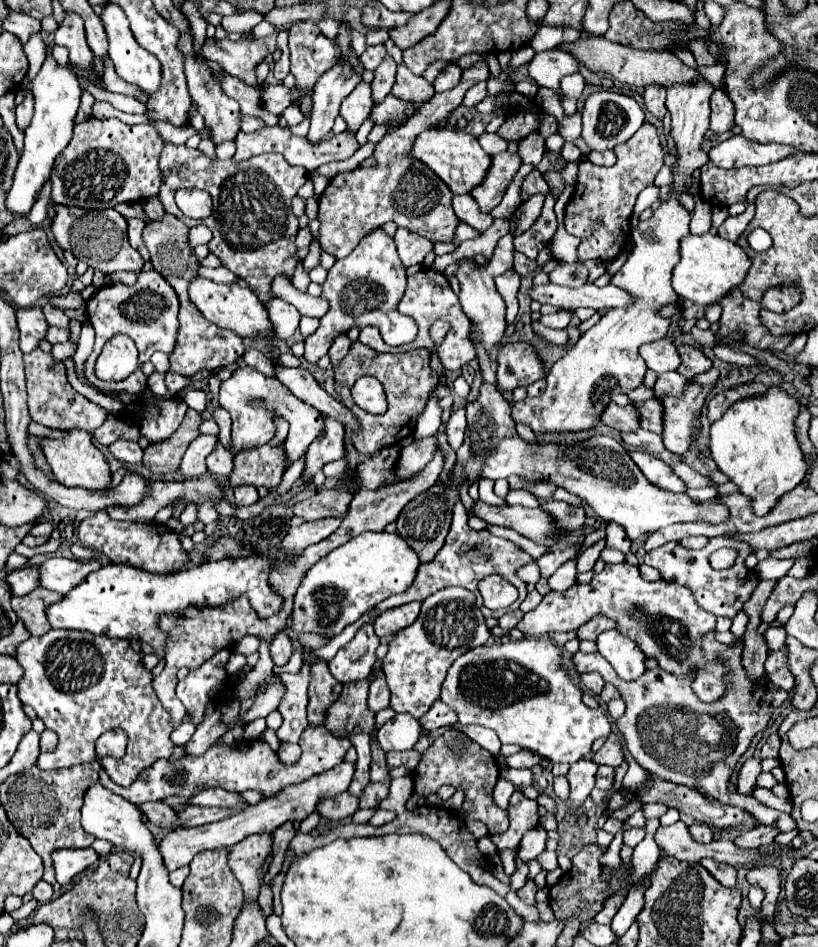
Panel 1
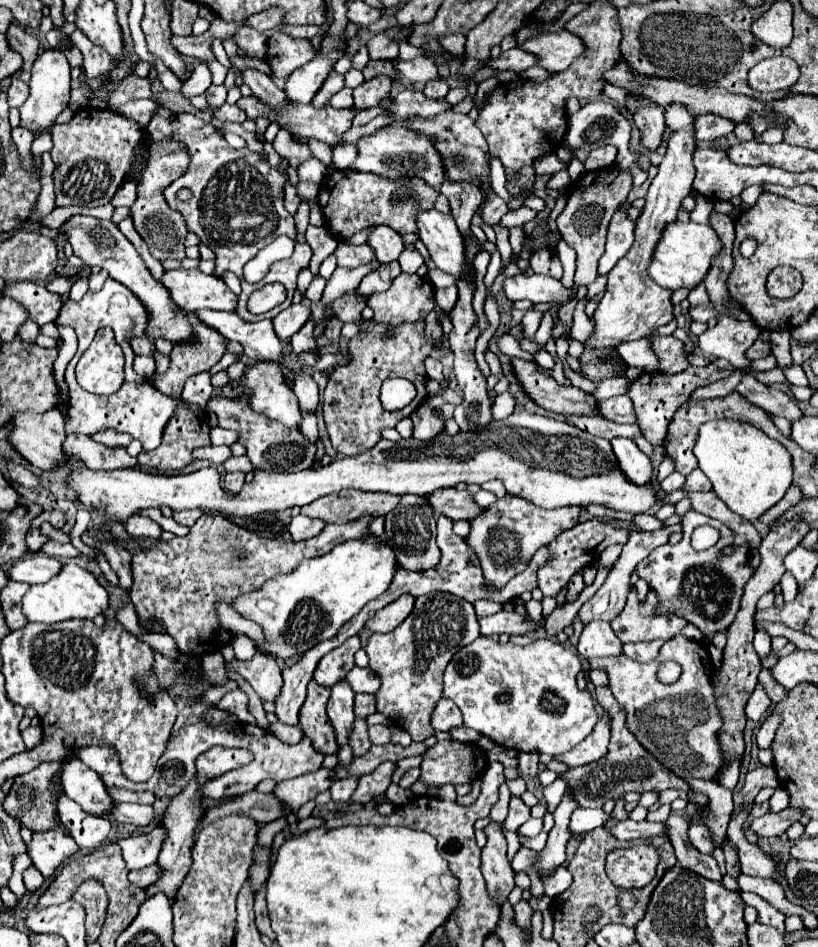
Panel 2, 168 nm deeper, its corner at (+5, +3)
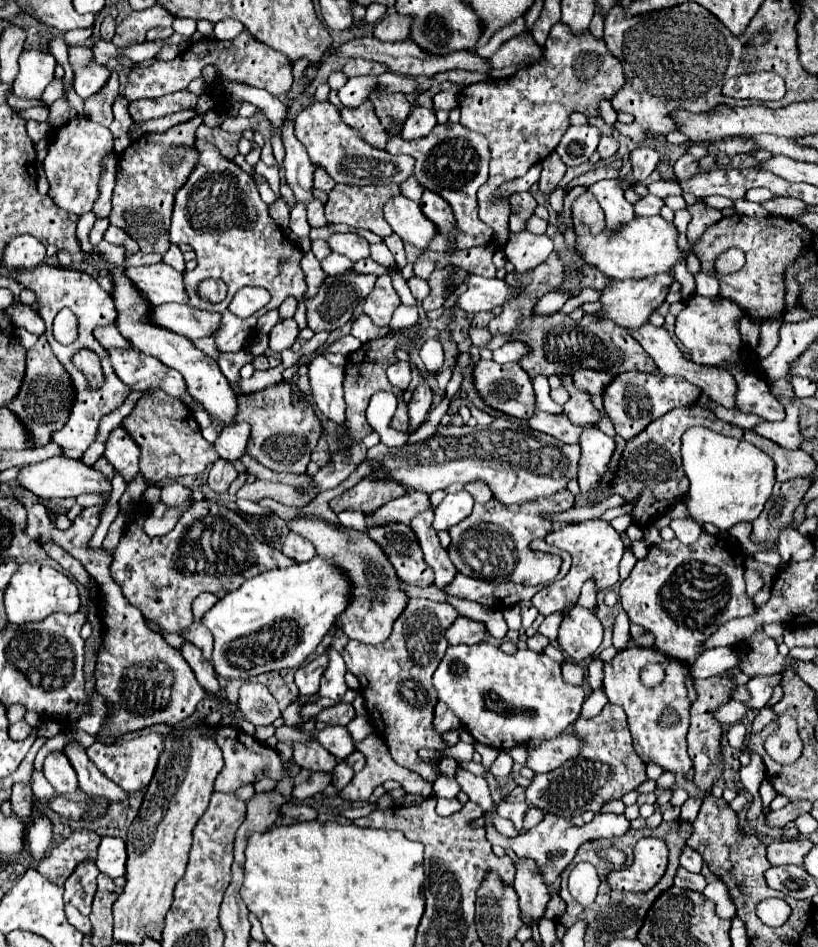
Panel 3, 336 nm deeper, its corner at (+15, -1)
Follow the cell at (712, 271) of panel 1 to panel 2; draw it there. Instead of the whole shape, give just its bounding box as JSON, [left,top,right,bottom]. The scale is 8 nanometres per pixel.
[647,219,719,289]

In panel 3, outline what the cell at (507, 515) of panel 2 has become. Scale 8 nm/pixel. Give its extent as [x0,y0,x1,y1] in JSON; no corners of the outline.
[447,489,575,585]

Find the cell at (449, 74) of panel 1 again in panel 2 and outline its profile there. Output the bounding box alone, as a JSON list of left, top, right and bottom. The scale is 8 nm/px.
[423,79,449,101]

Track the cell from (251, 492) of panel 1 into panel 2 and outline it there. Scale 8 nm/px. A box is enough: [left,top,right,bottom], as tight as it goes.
[223,471,245,493]

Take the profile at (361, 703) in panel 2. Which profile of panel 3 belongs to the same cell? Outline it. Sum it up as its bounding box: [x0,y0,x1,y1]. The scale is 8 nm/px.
[315,703,355,725]

